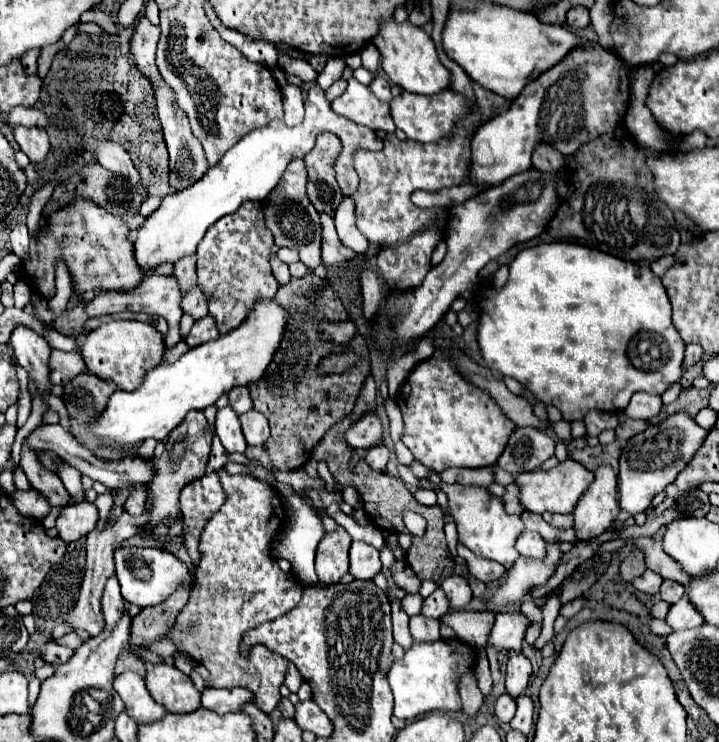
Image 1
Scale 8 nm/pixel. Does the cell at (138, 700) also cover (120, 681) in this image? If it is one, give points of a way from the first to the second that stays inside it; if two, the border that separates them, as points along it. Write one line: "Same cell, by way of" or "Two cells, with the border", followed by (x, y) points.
Same cell, by way of (128, 692)

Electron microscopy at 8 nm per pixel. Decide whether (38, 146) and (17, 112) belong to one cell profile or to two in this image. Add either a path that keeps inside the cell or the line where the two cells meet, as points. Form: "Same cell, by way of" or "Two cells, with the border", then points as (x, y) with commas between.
Two cells, with the border (14, 129), (20, 126), (23, 126), (25, 128), (32, 128), (34, 126), (37, 126), (39, 128), (45, 128)

